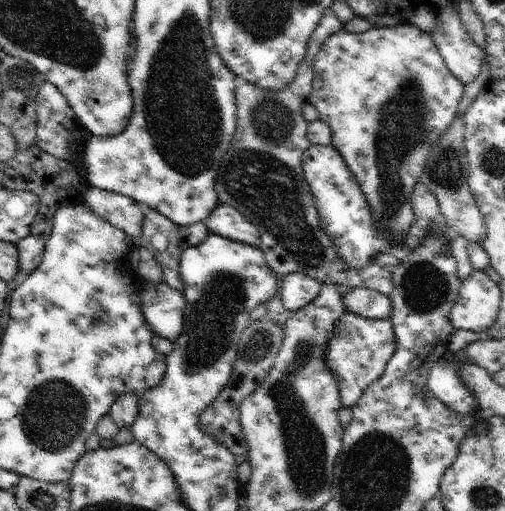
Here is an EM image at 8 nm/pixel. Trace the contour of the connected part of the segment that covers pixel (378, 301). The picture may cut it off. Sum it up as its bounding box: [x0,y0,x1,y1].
[343,288,391,319]

